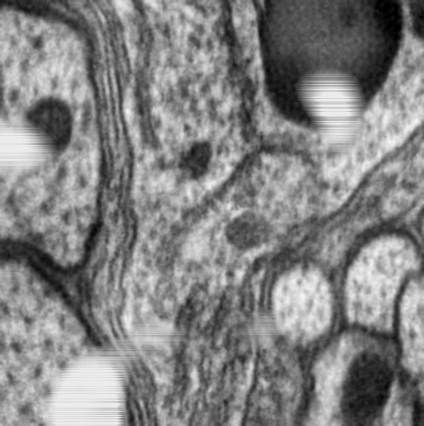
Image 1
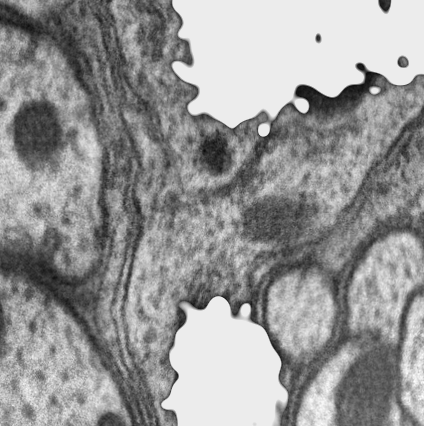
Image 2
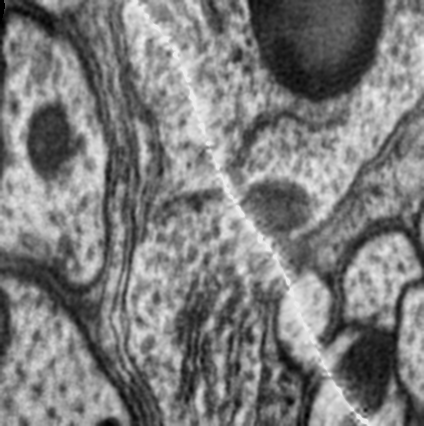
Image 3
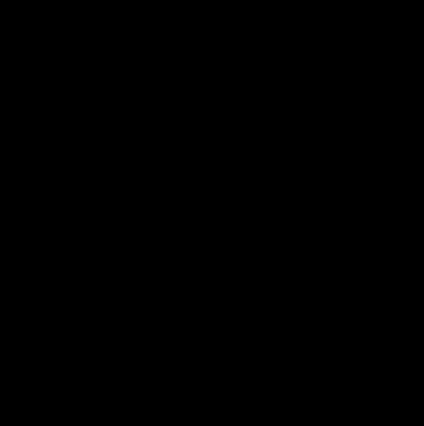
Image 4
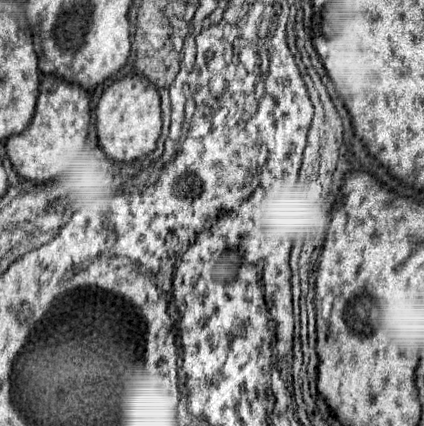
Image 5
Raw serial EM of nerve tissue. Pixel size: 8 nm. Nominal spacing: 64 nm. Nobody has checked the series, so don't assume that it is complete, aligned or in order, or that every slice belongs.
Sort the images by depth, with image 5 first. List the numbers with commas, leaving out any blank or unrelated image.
5, 1, 2, 3

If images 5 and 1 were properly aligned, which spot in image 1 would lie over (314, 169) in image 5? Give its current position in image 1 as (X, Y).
(114, 266)

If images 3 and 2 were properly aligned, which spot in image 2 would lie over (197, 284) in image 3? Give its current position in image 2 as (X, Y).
(201, 274)

